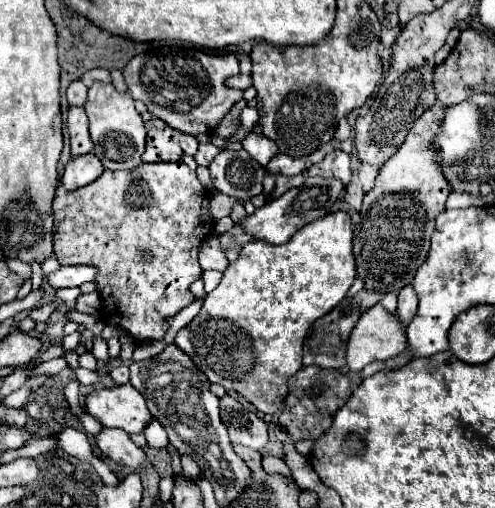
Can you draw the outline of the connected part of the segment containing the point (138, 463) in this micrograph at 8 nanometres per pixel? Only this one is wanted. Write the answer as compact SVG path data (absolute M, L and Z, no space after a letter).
M101 429L101 433L95 435L95 441L101 453L119 465L127 465L133 471L141 471L149 465L145 453L121 429Z

